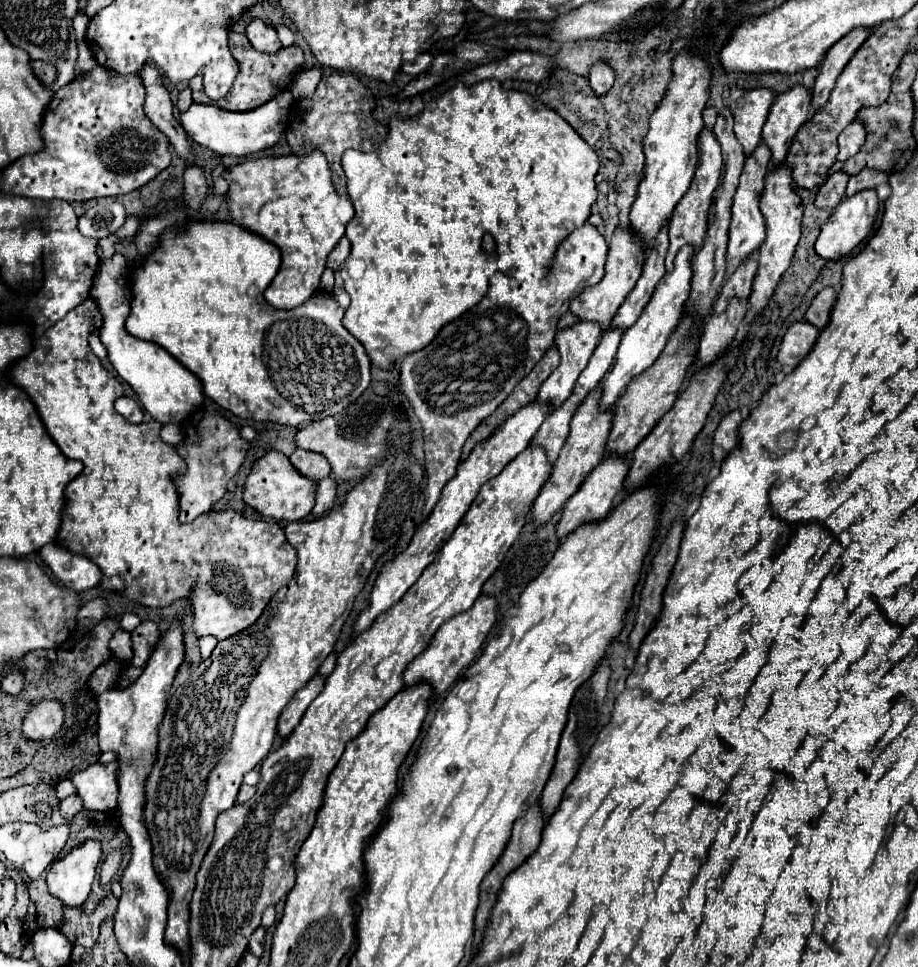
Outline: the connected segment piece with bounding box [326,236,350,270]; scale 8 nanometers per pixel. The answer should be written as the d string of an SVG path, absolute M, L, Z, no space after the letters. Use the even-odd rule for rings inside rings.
M344 236L344 238L340 240L340 244L330 252L330 256L328 256L328 260L326 260L326 266L332 268L332 270L338 270L340 264L348 258L348 254L350 254L350 240Z

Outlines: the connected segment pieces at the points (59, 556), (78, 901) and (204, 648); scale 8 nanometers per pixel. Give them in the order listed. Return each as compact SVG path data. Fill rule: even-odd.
M56 544L42 546L38 554L52 570L52 574L70 590L84 592L88 588L94 588L102 578L100 568L92 560L88 560L86 556L76 556L64 548L58 548Z
M88 840L62 860L54 862L46 876L50 896L58 898L64 906L70 908L82 906L90 894L100 856L100 842Z
M204 636L204 638L200 638L200 662L204 662L210 654L212 654L212 650L214 650L214 646L218 644L218 640L214 638L214 636Z

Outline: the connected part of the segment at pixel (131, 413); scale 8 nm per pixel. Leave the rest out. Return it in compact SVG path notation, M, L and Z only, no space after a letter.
M118 398L116 400L116 404L114 404L114 408L116 408L116 412L118 414L122 414L128 422L132 422L132 424L140 424L142 422L142 418L144 418L144 412L142 412L142 408L132 400L132 398Z

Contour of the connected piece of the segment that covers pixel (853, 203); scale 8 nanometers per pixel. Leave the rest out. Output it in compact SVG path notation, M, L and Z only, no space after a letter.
M860 190L858 194L840 202L820 230L820 236L816 240L816 254L820 258L826 258L826 260L840 260L836 256L842 256L842 258L848 256L866 236L872 234L872 224L874 224L876 212L878 212L876 190Z

